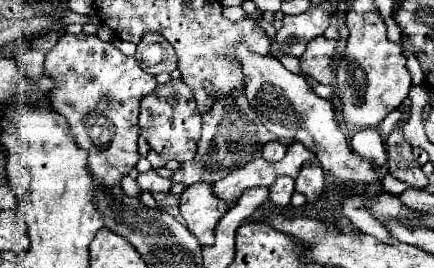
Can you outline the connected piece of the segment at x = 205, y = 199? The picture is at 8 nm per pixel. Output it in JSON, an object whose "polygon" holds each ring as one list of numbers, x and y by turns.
{"polygon":[[206,182,188,186,180,198,180,214,186,220,186,228,198,238,200,246,214,244,214,226,226,210,230,210,230,202,216,198,212,186]]}

